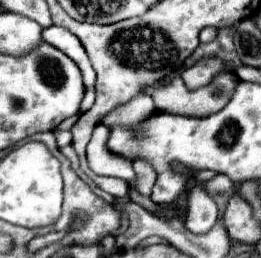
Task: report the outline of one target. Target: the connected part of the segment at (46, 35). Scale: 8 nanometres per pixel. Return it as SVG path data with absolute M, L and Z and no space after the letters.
M48 26L48 28L42 30L42 38L44 38L48 44L56 46L58 50L62 50L66 56L70 56L70 58L78 64L78 68L82 70L82 74L84 74L84 84L86 84L86 86L94 86L94 80L96 80L94 68L92 68L86 52L84 52L84 46L78 42L78 38L76 38L72 32L68 32L66 28Z

